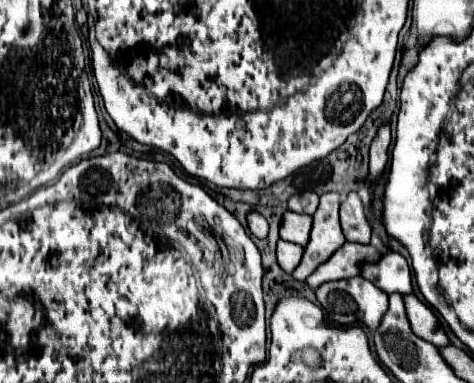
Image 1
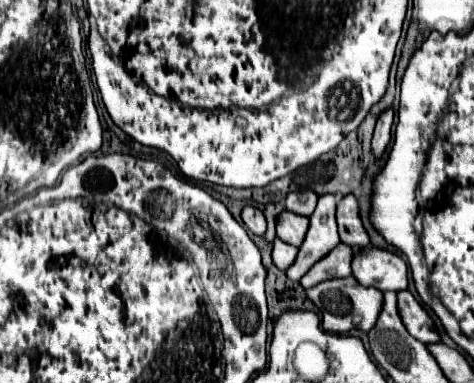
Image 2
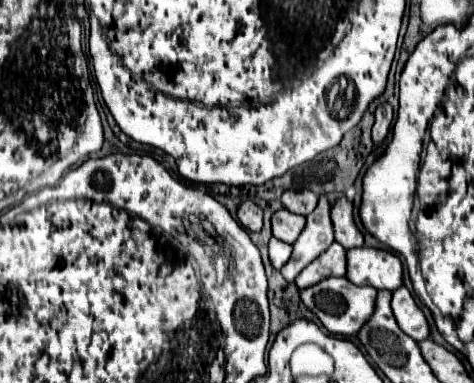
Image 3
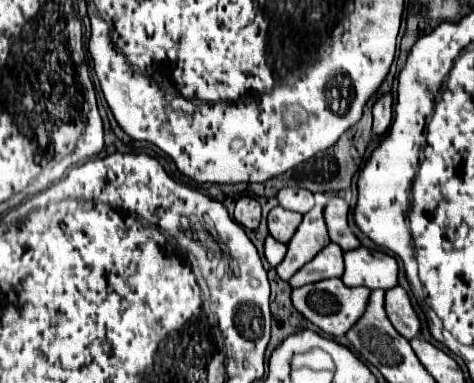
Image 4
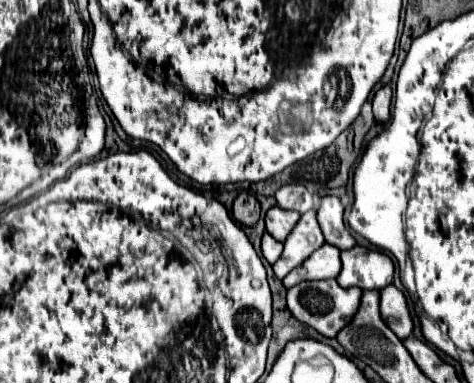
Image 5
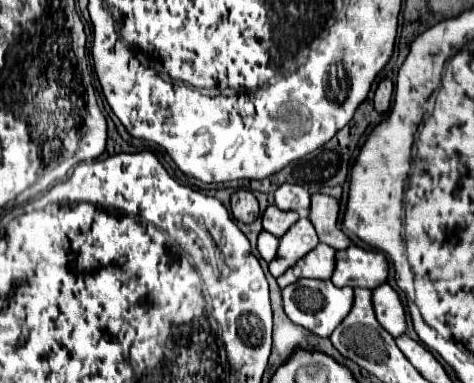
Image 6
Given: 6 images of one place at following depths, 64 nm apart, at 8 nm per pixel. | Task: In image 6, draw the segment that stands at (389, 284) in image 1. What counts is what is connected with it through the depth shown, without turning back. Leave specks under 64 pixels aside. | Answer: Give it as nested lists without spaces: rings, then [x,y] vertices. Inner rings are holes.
[[[350,246],[336,252],[336,272],[332,282],[336,286],[352,288],[378,288],[388,280],[388,260],[382,252],[364,250],[360,246]]]

